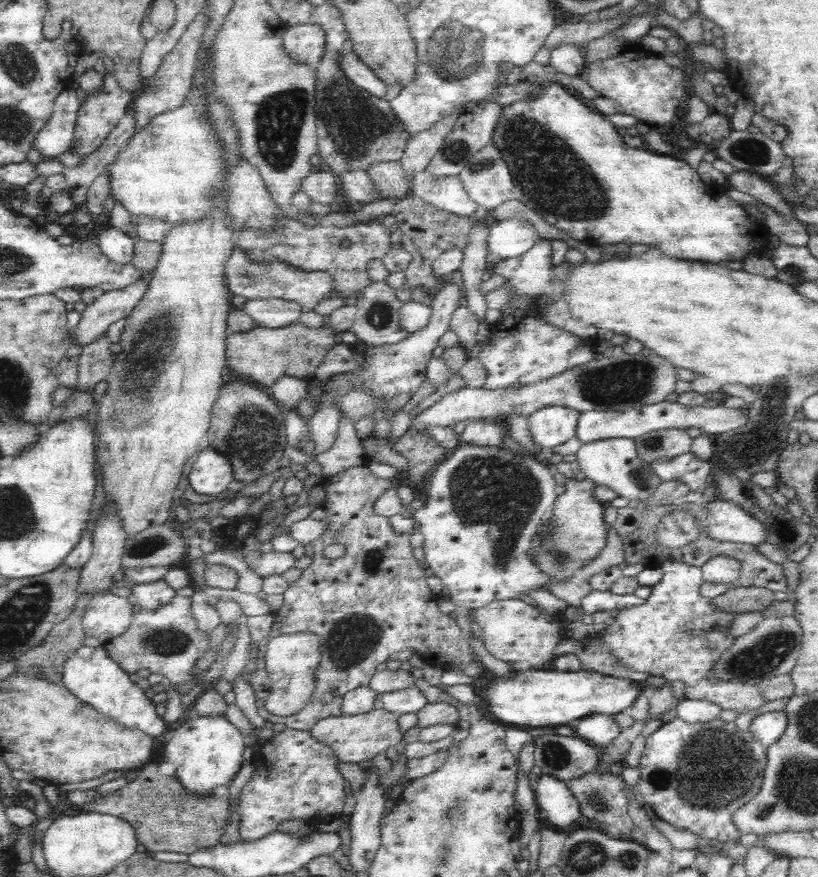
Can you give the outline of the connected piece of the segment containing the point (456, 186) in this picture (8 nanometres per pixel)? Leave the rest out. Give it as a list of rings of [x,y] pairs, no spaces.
[[[426,169],[419,172],[411,181],[412,196],[437,209],[456,216],[473,218],[478,206],[466,192],[459,176],[445,176],[434,179]]]

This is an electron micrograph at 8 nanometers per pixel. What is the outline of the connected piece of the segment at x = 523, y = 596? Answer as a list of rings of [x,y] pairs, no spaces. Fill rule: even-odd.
[[[460,445],[456,447],[454,450],[450,451],[450,454],[448,454],[447,459],[444,459],[442,463],[439,464],[438,467],[434,468],[434,471],[431,472],[430,476],[426,480],[426,486],[425,486],[425,497],[423,498],[425,501],[424,506],[421,509],[413,511],[412,517],[415,519],[416,523],[416,530],[418,532],[422,533],[424,542],[422,544],[423,550],[425,552],[425,562],[427,562],[427,565],[430,566],[430,570],[432,570],[433,574],[440,578],[440,580],[443,582],[443,586],[446,586],[448,588],[449,595],[447,596],[448,599],[455,604],[456,607],[464,607],[468,610],[472,609],[479,609],[483,606],[486,606],[487,604],[496,602],[496,601],[503,601],[503,600],[529,600],[529,594],[532,592],[532,590],[540,590],[544,588],[544,586],[549,584],[556,584],[560,582],[567,581],[569,578],[566,578],[566,580],[558,580],[557,578],[554,578],[553,576],[550,576],[548,573],[545,573],[543,570],[540,570],[540,567],[533,561],[531,558],[530,550],[532,550],[534,546],[534,539],[537,535],[537,532],[539,530],[540,524],[545,518],[550,518],[552,509],[554,508],[554,503],[556,502],[557,495],[554,490],[556,490],[556,481],[554,481],[554,469],[551,466],[545,466],[540,461],[534,461],[533,459],[527,459],[524,456],[516,456],[508,453],[508,450],[500,450],[500,449],[492,449],[492,448],[482,448],[472,445]]]

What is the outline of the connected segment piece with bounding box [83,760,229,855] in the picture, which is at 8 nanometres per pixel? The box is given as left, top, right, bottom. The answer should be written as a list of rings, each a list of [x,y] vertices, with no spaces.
[[[148,762],[140,776],[134,782],[128,782],[125,788],[104,796],[96,804],[84,806],[83,811],[108,813],[123,817],[134,828],[139,844],[143,844],[149,853],[178,852],[193,854],[196,850],[216,846],[220,836],[226,832],[226,816],[229,802],[223,794],[212,798],[197,798],[189,794],[176,777],[159,775],[159,764]]]

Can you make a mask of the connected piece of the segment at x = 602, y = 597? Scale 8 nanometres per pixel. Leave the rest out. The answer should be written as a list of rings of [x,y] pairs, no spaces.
[[[590,590],[582,600],[580,600],[580,610],[584,614],[594,614],[600,610],[620,610],[628,606],[636,606],[645,603],[645,599],[640,599],[632,594],[614,594],[609,590]]]

